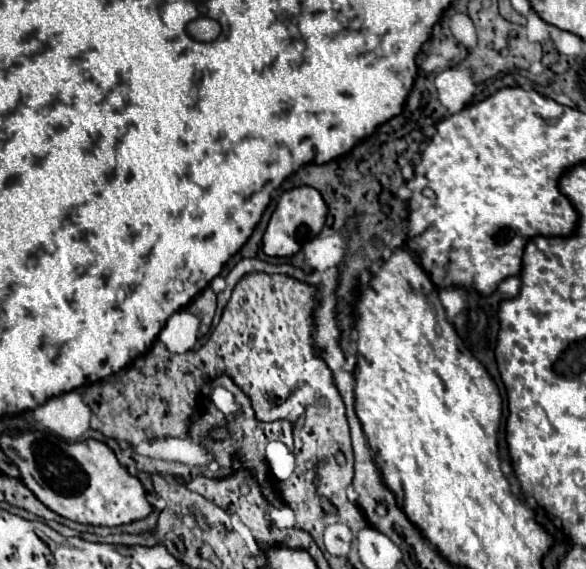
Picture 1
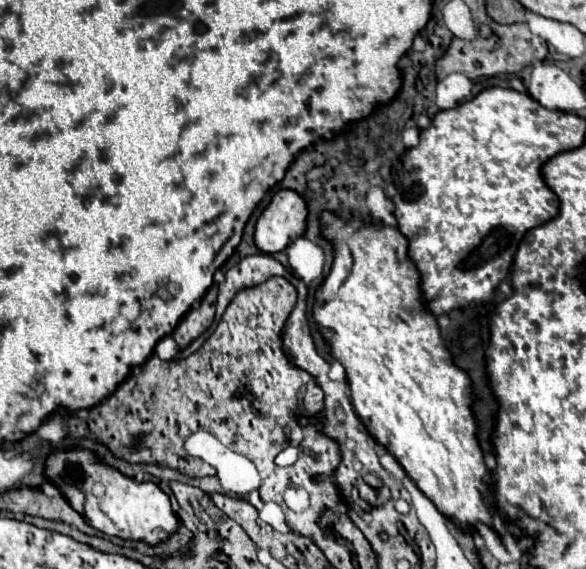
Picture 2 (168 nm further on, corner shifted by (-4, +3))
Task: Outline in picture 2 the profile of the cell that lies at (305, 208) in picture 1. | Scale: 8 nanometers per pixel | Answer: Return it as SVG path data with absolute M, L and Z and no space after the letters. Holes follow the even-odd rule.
M280 189L256 223L254 241L258 249L270 255L284 251L290 241L304 235L306 219L306 201L292 189Z

